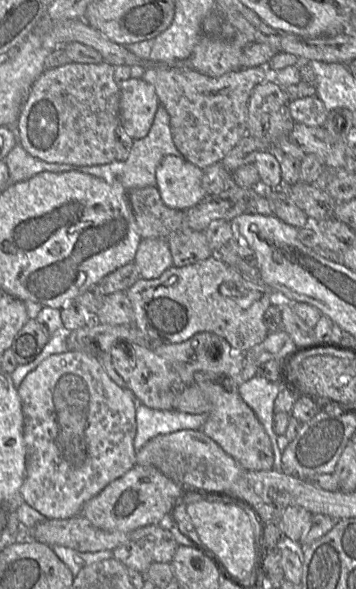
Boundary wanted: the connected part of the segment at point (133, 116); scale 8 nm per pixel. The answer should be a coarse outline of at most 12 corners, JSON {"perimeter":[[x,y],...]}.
{"perimeter":[[142,78],[120,86],[120,124],[144,138],[160,105]]}

